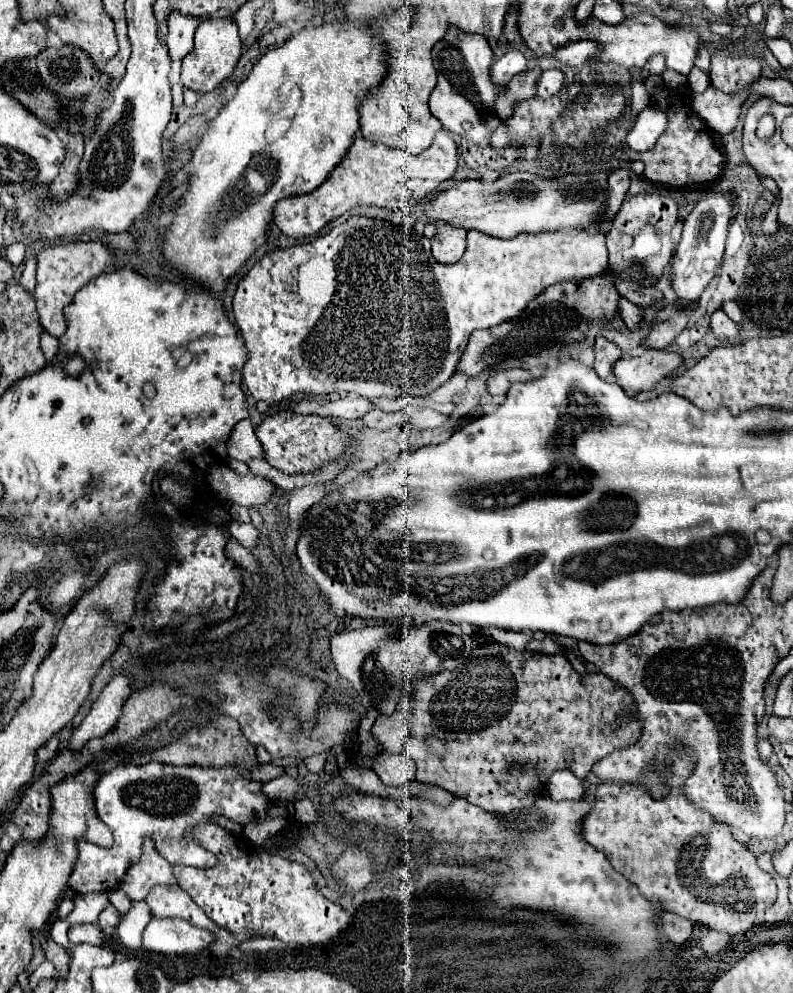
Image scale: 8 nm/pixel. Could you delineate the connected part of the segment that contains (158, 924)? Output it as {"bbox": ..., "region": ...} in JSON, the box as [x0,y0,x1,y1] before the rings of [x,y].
{"bbox":[142,917,214,955],"region":[[[152,917],[142,937],[142,947],[146,951],[158,949],[158,953],[164,955],[204,951],[210,943],[214,943],[214,935],[210,931],[194,927],[184,919],[166,917]]]}

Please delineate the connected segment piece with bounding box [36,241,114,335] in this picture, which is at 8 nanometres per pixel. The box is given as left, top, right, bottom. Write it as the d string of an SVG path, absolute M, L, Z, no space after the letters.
M70 241L66 245L46 247L36 255L36 303L38 317L42 327L50 335L62 335L66 331L66 321L62 307L72 303L76 289L82 289L92 277L98 277L104 271L110 271L114 265L114 255L98 243Z

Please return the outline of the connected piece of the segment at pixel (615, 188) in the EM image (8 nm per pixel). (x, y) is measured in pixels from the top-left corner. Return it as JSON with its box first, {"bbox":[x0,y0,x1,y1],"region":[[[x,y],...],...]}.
{"bbox":[606,169,630,221],"region":[[[618,169],[610,173],[608,177],[608,189],[610,189],[610,201],[606,201],[606,219],[612,221],[612,217],[620,211],[624,195],[630,185],[630,175],[628,169]]]}

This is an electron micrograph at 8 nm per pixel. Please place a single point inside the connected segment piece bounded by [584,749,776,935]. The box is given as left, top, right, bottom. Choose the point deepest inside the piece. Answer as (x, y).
(658, 844)

